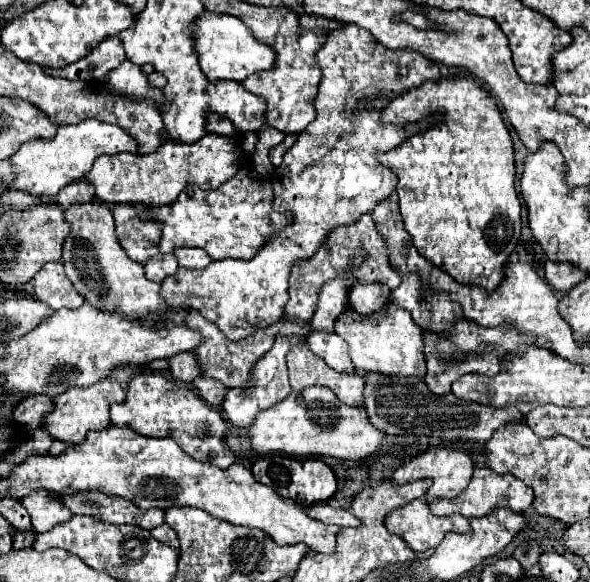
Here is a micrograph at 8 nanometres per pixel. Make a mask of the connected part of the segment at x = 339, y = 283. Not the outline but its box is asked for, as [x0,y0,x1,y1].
[311,248,369,332]

